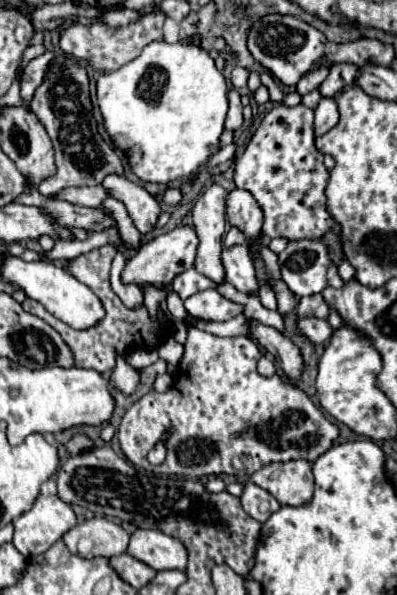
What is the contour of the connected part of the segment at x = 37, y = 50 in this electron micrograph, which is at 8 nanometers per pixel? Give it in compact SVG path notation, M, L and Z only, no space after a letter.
M35 29L33 37L31 37L31 41L29 41L29 49L25 49L25 53L23 53L23 59L18 68L18 74L23 72L25 65L27 65L31 59L39 57L43 51L45 51L45 47L43 47L43 29Z

